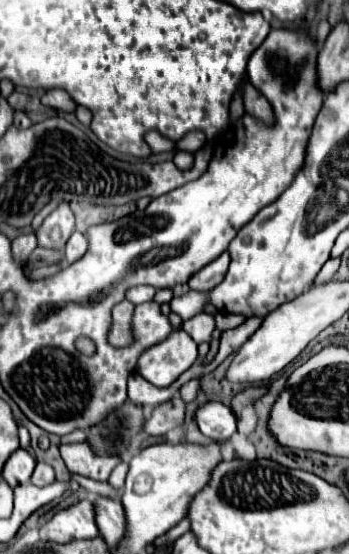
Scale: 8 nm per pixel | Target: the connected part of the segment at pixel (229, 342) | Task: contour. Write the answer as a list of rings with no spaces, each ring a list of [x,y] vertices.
[[[247,319],[245,323],[241,323],[239,327],[235,329],[227,329],[221,333],[221,347],[219,347],[219,353],[217,353],[217,359],[215,359],[215,365],[219,365],[225,357],[229,357],[231,353],[235,353],[261,325],[261,319]]]

